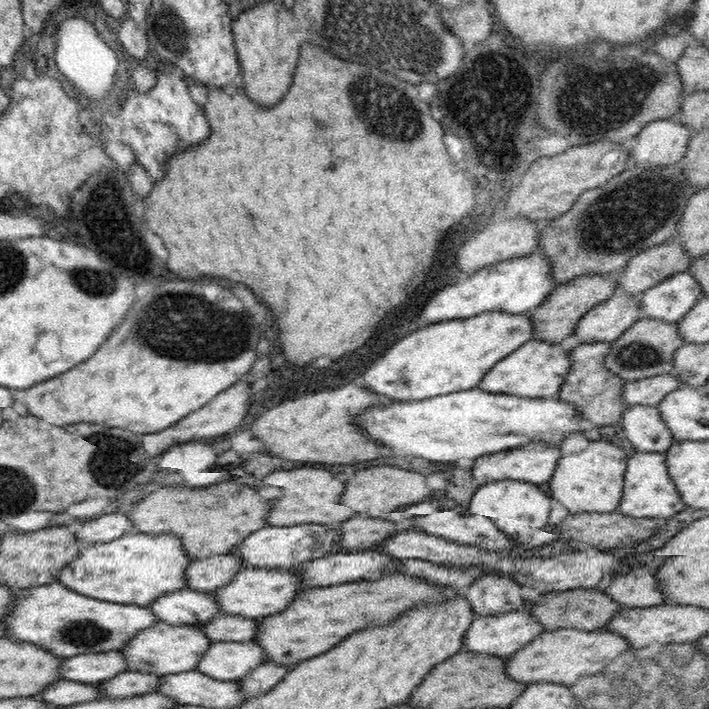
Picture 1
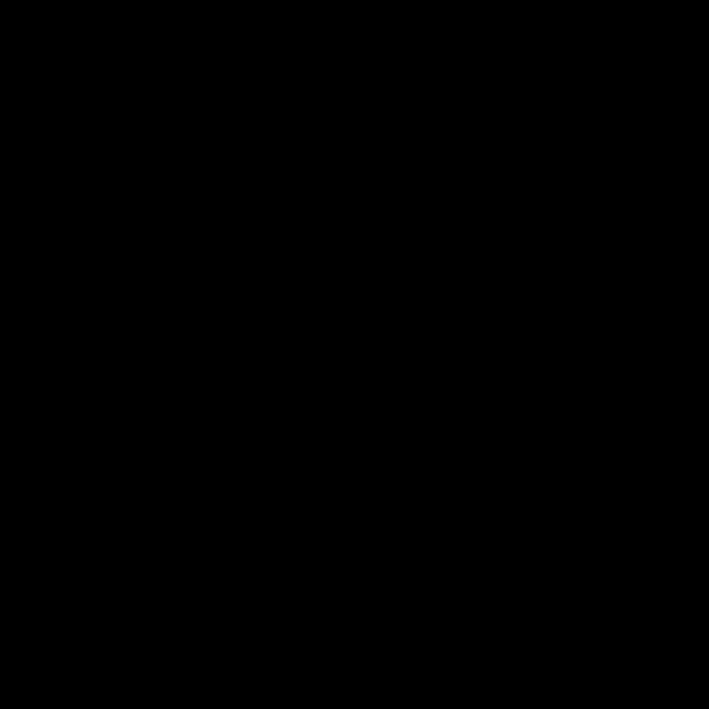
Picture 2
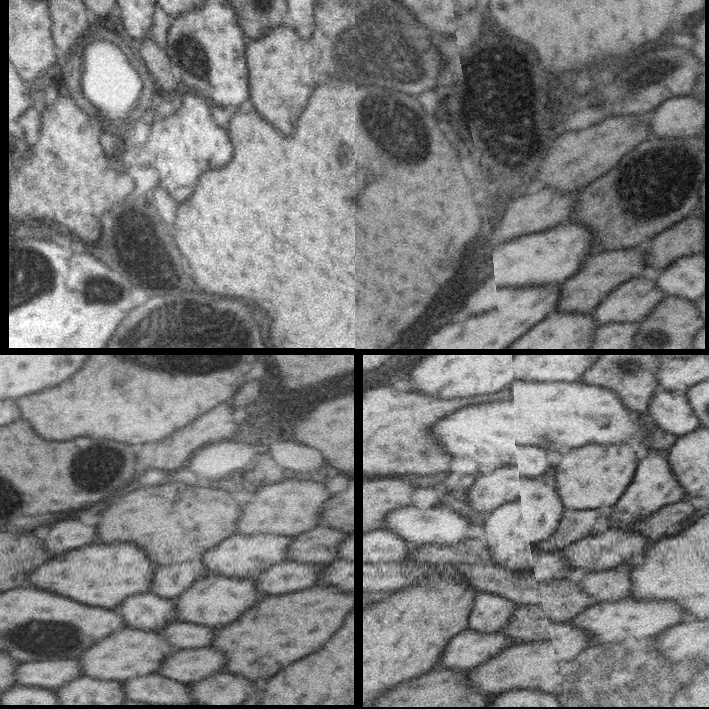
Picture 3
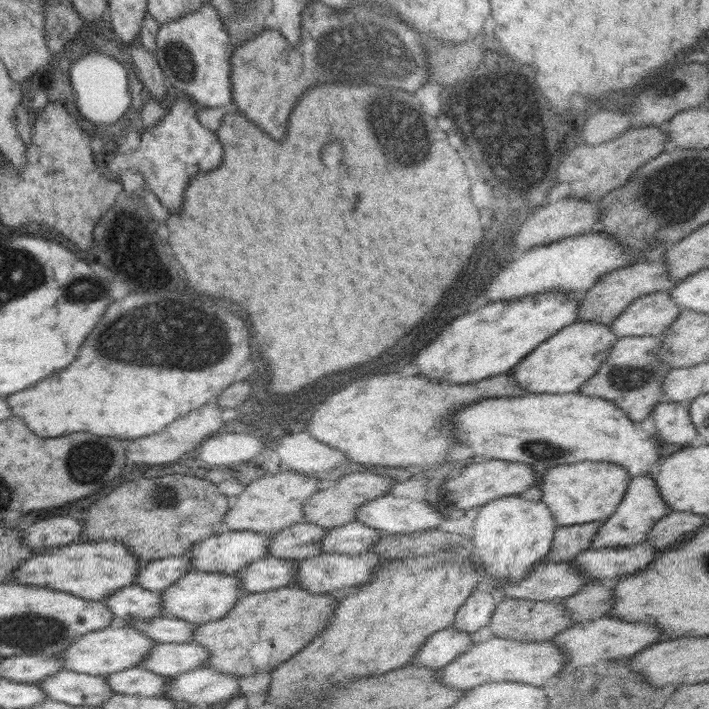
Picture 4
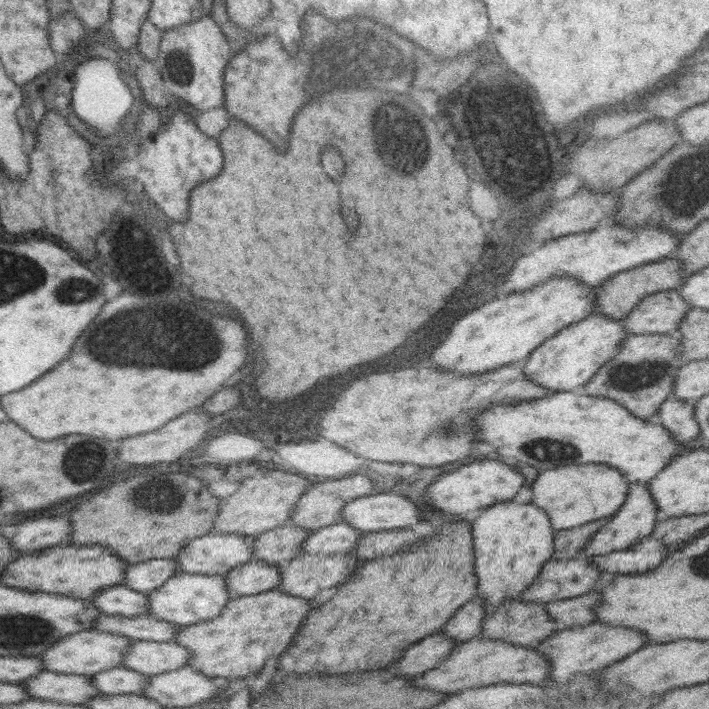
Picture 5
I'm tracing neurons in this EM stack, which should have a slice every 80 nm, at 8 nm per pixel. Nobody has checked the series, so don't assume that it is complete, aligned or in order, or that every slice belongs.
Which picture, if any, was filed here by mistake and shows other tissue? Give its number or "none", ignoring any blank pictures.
none

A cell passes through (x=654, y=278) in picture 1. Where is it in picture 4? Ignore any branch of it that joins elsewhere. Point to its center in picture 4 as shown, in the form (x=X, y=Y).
(x=703, y=248)

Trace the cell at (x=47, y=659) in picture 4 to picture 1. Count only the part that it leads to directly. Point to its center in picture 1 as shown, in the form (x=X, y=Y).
(x=95, y=668)

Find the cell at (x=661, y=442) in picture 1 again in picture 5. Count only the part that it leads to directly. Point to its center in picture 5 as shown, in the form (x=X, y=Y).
(x=677, y=416)

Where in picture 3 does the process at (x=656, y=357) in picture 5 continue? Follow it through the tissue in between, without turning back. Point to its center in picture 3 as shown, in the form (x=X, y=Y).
(x=626, y=367)

